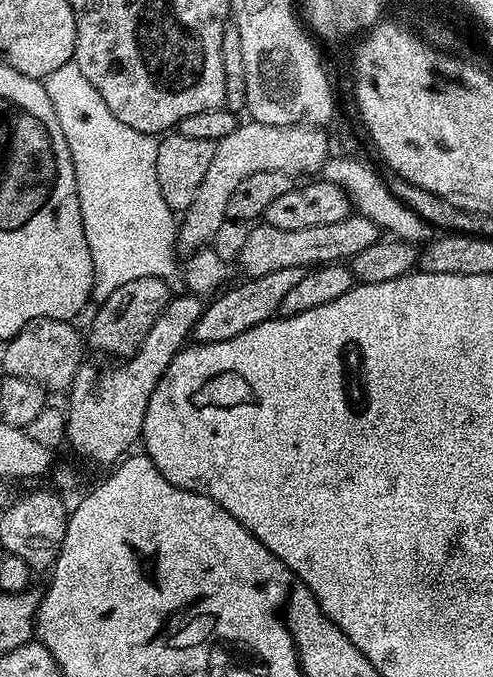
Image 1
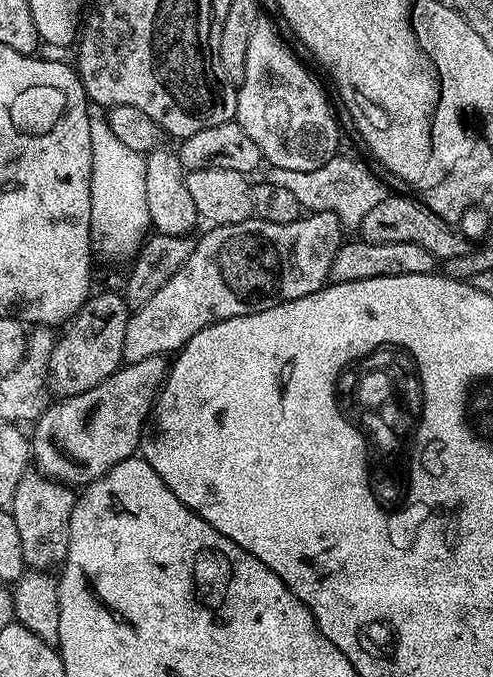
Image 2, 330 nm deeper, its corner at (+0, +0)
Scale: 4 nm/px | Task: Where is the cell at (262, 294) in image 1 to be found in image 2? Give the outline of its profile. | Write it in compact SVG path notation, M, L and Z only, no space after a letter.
M164 356L134 360L117 368L114 374L110 374L110 378L98 382L98 386L94 386L89 392L49 403L39 420L35 421L33 428L36 429L30 432L30 456L35 467L43 475L65 486L87 486L93 484L98 477L105 476L114 466L118 466L118 462L133 459L145 435L144 419L147 416L149 419L153 411L156 397L164 387L169 367L169 361Z

